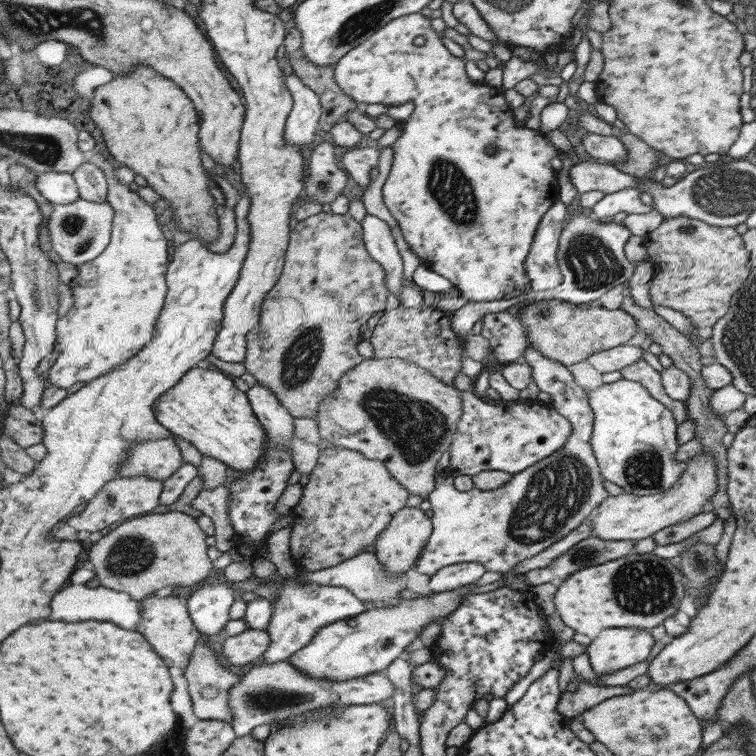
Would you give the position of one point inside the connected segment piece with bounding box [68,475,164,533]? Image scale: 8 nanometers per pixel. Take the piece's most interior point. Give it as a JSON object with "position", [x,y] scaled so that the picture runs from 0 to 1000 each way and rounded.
{"position":[165,659]}

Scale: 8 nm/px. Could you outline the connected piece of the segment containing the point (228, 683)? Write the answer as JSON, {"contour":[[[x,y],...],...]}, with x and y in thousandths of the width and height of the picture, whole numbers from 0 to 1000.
{"contour":[[[266,841],[255,861],[255,870],[247,881],[243,892],[250,905],[250,917],[257,929],[258,946],[265,952],[298,952],[306,958],[308,944],[303,934],[303,915],[316,902],[313,892],[308,892],[303,884],[298,884],[287,868],[287,862],[279,858],[274,848]]]}

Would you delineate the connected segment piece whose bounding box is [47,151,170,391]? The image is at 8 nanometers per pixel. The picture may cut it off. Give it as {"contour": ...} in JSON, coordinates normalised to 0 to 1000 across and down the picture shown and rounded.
{"contour":[[[126,200],[118,214],[131,218],[139,226],[144,242],[143,263],[152,276],[153,288],[147,323],[124,345],[106,352],[103,366],[91,376],[98,401],[90,414],[75,426],[71,466],[77,466],[77,472],[63,489],[62,503],[69,511],[90,517],[110,513],[184,468],[206,446],[208,427],[222,388],[220,362],[225,348],[224,320],[208,295],[208,283],[200,275],[201,271],[189,266],[184,254],[173,254],[169,245],[163,245],[155,237],[152,220],[134,201]]]}

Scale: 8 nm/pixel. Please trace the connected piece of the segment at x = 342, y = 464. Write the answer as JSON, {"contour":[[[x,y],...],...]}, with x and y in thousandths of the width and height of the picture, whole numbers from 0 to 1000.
{"contour":[[[431,589],[407,639],[401,643],[399,657],[386,675],[390,687],[385,708],[386,735],[399,754],[415,758],[492,728],[520,684],[537,671],[541,653],[537,644],[521,634],[509,612],[484,606],[471,595]]]}

